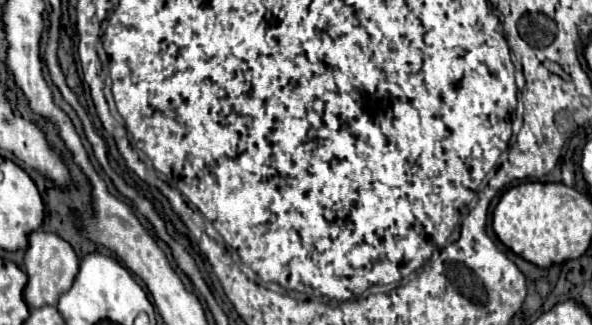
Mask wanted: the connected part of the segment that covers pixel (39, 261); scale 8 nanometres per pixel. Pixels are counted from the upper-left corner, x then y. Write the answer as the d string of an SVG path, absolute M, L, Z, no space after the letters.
M45 230L31 232L23 264L27 272L27 284L23 288L23 298L29 308L41 308L47 304L55 306L55 300L59 300L59 296L67 292L67 288L71 288L71 280L75 280L75 272L79 272L79 260L71 244L59 238L57 234L45 232Z

